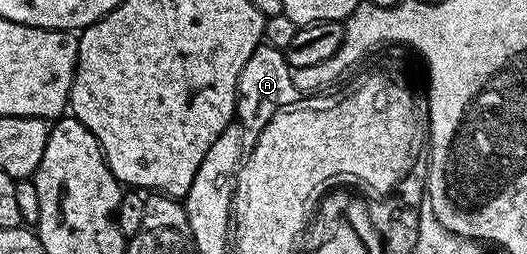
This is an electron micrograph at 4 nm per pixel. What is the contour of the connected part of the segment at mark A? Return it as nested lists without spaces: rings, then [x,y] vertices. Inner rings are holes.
[[[267,44],[256,48],[252,56],[248,56],[248,64],[244,64],[244,72],[240,72],[238,81],[238,99],[236,100],[237,125],[242,125],[240,142],[243,147],[249,148],[257,144],[259,127],[262,127],[266,118],[272,112],[287,109],[299,101],[299,87],[294,84],[294,71],[291,70],[283,51]]]

